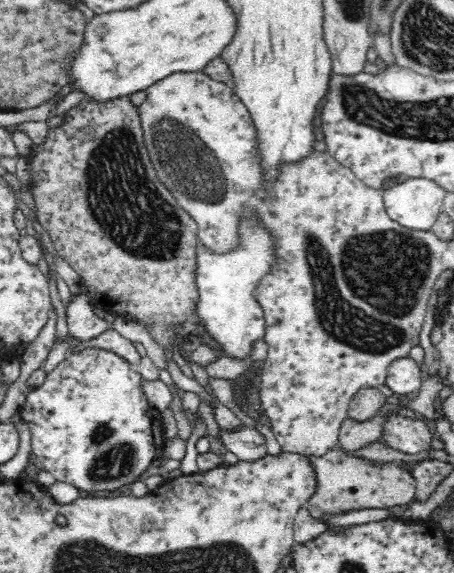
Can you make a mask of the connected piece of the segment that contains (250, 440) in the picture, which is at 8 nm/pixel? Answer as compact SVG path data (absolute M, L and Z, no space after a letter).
M241 423L236 428L219 428L219 439L239 460L251 461L269 455L265 436Z

